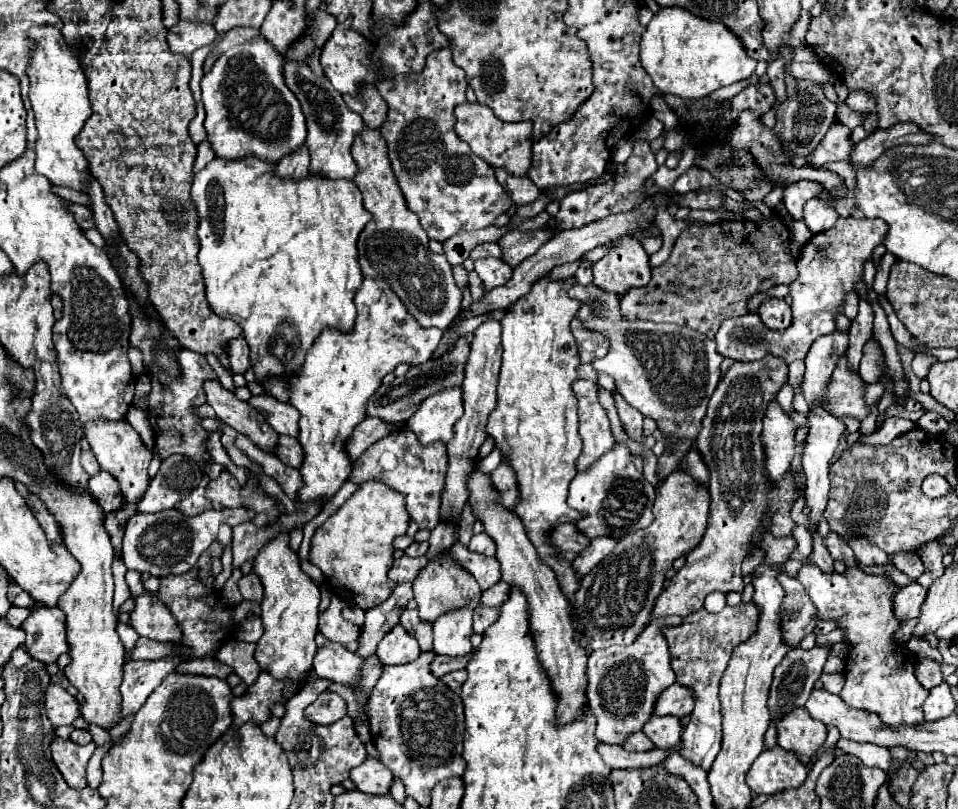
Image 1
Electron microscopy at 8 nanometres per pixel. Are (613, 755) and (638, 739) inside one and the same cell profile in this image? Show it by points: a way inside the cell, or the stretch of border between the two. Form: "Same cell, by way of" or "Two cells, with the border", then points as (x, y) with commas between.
Two cells, with the border (622, 745), (626, 750), (629, 750), (630, 752), (647, 752), (651, 749), (654, 749), (655, 747)

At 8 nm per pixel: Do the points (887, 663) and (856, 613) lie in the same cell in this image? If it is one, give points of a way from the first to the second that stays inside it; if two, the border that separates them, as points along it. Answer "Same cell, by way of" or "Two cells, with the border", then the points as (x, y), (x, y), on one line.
Same cell, by way of (891, 660)

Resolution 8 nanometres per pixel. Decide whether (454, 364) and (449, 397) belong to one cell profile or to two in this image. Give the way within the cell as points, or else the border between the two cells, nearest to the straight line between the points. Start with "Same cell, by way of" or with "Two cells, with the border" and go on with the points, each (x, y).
Two cells, with the border (414, 415), (415, 409), (418, 409), (419, 401), (422, 401), (423, 397), (430, 396), (431, 393), (443, 389), (444, 386), (461, 385)

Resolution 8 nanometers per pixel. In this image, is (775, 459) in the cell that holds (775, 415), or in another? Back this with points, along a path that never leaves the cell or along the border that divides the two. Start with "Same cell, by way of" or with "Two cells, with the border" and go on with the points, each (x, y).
Same cell, by way of (781, 432)

